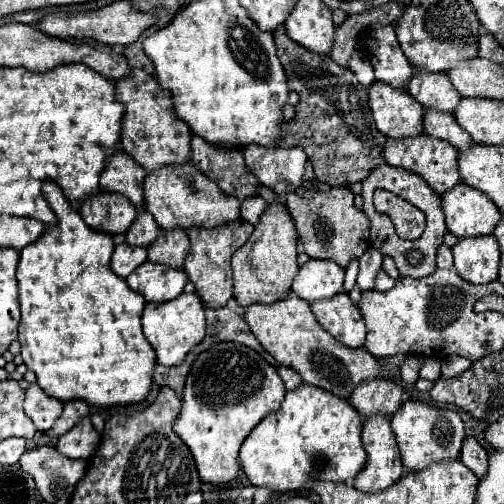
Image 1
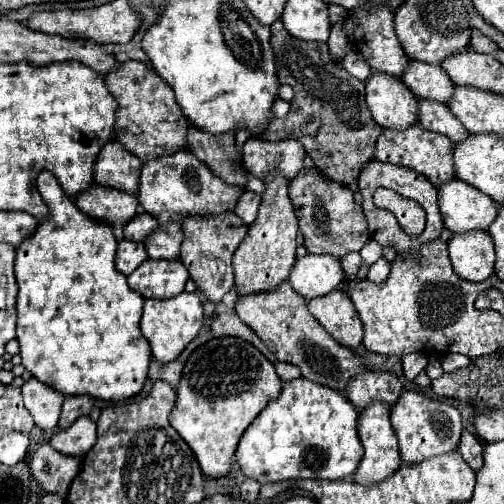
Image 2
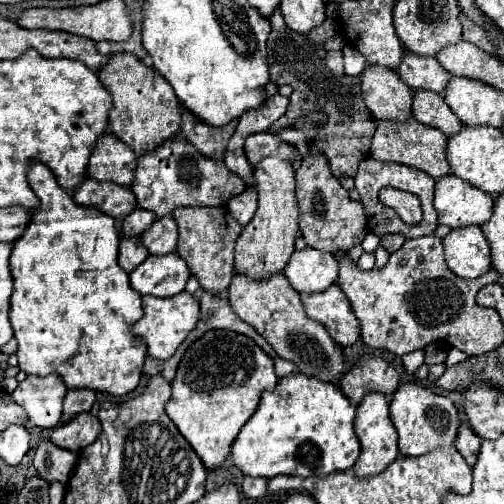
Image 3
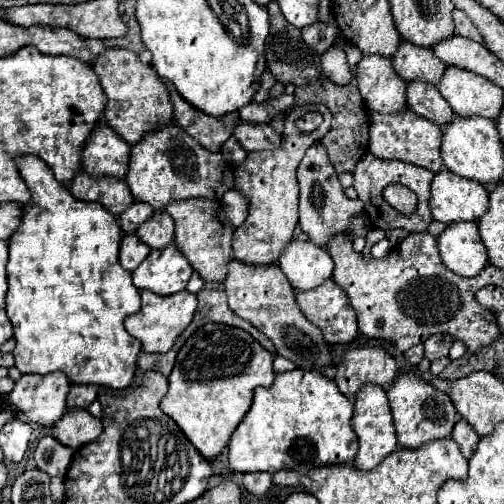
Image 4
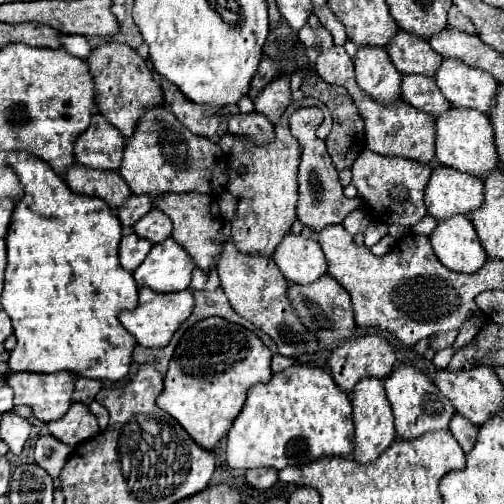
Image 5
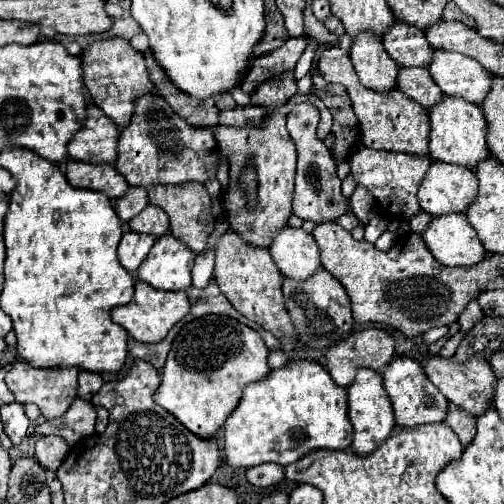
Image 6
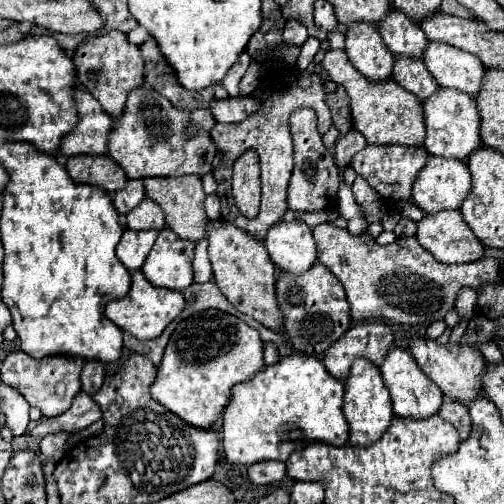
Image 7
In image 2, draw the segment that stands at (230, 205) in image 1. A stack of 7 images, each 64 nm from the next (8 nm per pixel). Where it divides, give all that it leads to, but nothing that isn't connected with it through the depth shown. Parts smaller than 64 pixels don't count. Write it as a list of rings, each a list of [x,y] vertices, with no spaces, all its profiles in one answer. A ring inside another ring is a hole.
[[[182,148],[174,154],[158,156],[156,160],[146,160],[140,170],[140,186],[138,200],[146,212],[156,216],[160,224],[174,220],[180,222],[184,214],[220,214],[226,210],[234,210],[238,198],[242,196],[242,188],[224,184],[208,164],[198,160],[188,148]]]

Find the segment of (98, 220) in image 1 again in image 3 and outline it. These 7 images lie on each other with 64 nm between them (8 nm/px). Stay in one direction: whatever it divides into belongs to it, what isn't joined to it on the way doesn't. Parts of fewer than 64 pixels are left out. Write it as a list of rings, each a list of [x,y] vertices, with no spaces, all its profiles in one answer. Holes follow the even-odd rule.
[[[84,178],[80,188],[74,190],[74,200],[82,206],[94,206],[100,212],[122,220],[136,208],[136,198],[130,188],[124,188],[116,182],[100,182],[94,178]]]

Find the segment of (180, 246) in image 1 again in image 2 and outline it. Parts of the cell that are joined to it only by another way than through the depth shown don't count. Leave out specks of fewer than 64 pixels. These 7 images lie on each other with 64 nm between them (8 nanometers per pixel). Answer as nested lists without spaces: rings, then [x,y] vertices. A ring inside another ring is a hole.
[[[168,222],[164,226],[158,226],[144,240],[148,256],[150,258],[164,258],[164,260],[178,258],[180,244],[182,244],[182,228],[178,222]]]

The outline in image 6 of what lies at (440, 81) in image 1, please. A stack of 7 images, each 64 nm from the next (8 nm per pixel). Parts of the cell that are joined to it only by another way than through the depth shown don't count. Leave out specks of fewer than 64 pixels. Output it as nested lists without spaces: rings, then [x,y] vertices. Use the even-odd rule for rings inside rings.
[[[396,20],[382,36],[386,52],[400,66],[428,66],[432,58],[432,46],[424,32],[412,24]]]

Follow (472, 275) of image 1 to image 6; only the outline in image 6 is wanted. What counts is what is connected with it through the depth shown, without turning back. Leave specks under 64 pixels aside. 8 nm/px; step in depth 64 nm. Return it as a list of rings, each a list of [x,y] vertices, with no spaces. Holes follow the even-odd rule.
[[[462,212],[434,216],[422,232],[422,240],[444,266],[472,266],[486,256],[476,230]]]

